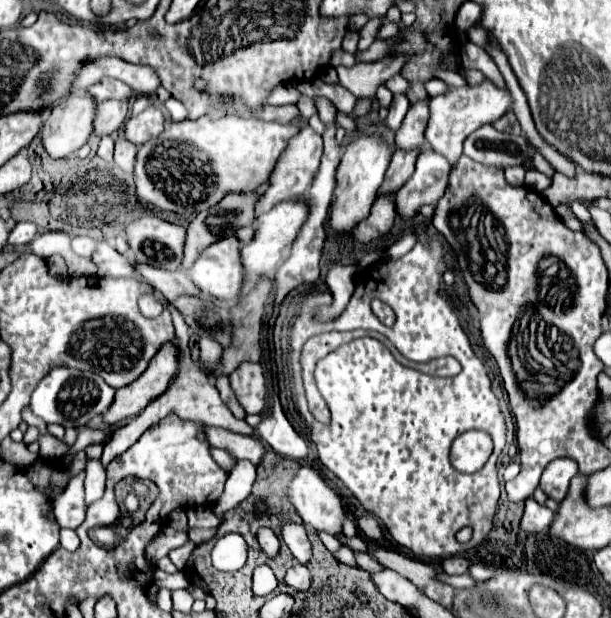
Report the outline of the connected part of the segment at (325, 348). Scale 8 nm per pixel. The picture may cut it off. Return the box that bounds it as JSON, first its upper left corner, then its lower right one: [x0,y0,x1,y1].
[300,331,406,391]

